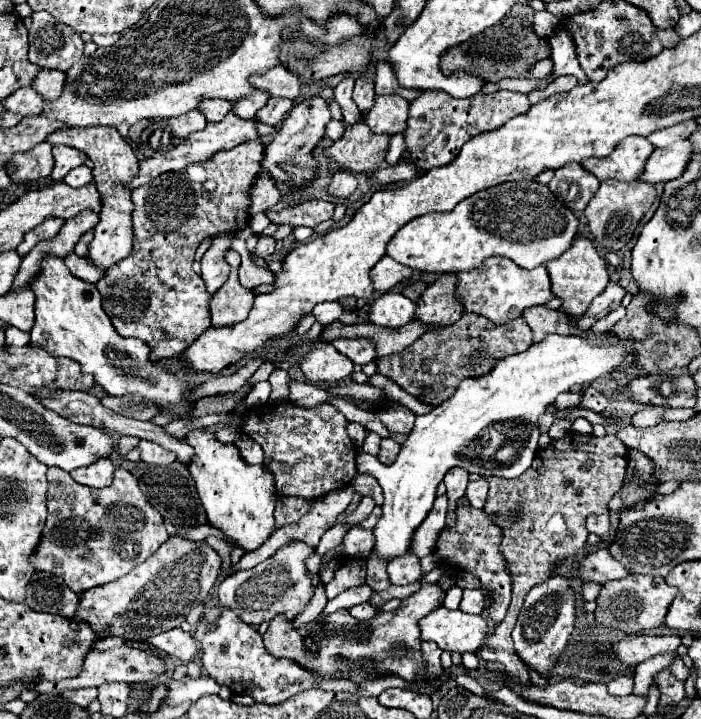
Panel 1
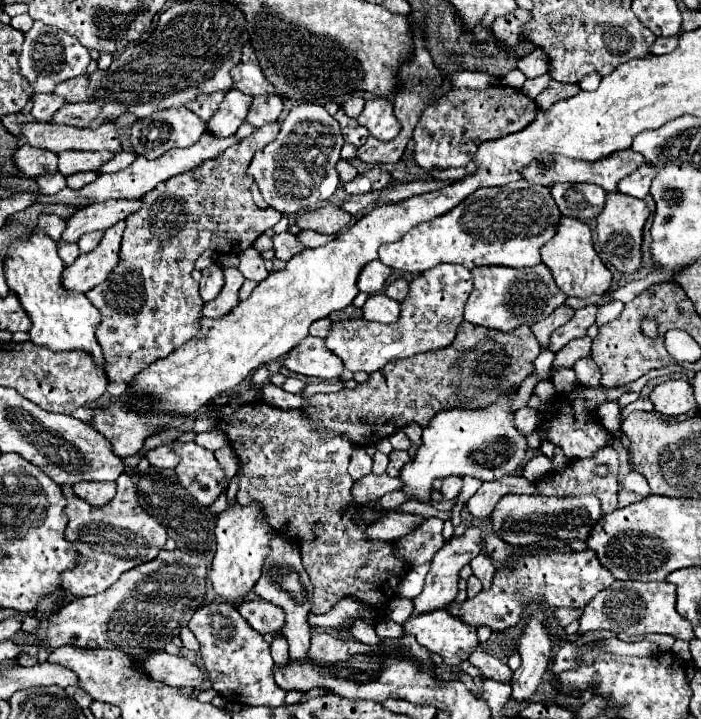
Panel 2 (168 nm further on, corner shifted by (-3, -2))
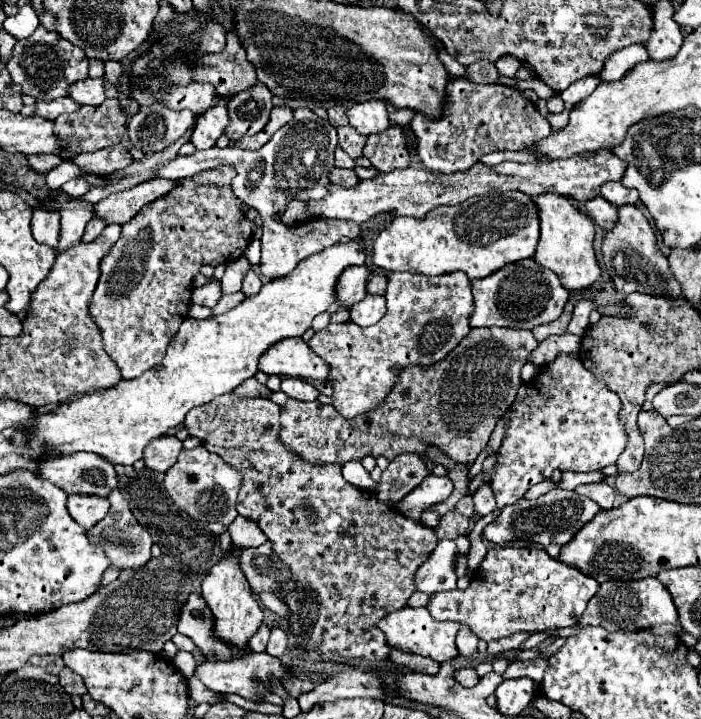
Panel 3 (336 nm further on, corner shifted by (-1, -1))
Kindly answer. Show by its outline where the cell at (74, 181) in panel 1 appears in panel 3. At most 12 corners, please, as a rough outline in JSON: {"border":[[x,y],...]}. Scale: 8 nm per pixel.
{"border":[[83,177],[61,187],[69,197],[83,197],[89,183]]}

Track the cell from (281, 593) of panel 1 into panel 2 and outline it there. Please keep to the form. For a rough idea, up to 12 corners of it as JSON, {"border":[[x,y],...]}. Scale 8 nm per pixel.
{"border":[[263,598],[237,610],[259,634],[279,632],[285,612]]}

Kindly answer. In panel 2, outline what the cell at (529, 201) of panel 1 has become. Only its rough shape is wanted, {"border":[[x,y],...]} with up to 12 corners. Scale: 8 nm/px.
{"border":[[481,188],[379,260],[405,272],[537,266],[557,234],[551,192]]}

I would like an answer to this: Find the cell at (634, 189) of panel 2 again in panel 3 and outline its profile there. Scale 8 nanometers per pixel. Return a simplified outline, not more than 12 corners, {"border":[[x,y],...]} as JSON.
{"border":[[617,183],[601,185],[603,199],[611,205],[635,205],[639,193]]}

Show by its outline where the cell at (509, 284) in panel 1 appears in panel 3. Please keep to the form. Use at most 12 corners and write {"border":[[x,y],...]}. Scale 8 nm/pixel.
{"border":[[523,259],[473,285],[471,327],[533,329],[569,299]]}

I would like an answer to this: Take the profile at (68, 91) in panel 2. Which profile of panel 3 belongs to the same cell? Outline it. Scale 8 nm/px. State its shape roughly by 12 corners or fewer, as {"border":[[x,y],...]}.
{"border":[[105,79],[77,81],[71,99],[81,105],[101,105]]}

